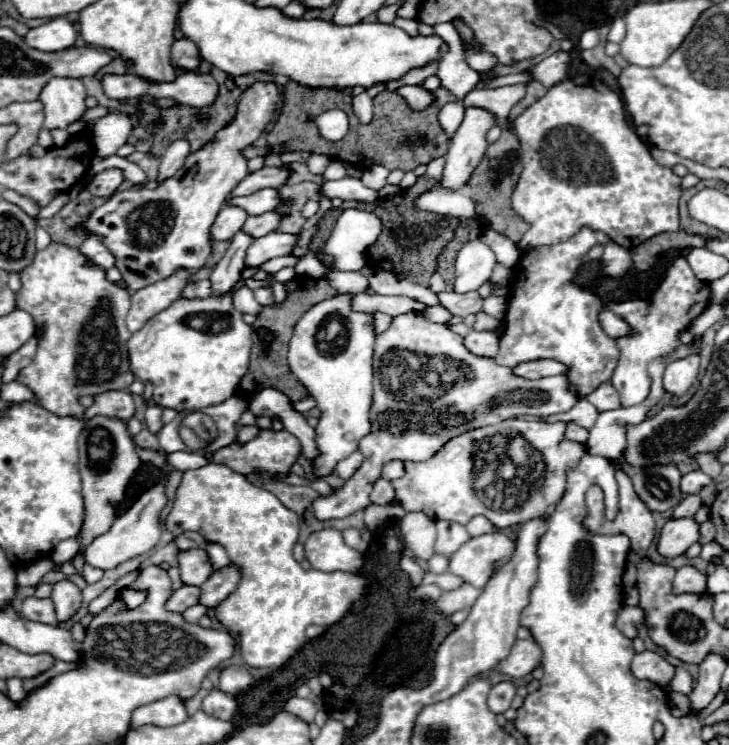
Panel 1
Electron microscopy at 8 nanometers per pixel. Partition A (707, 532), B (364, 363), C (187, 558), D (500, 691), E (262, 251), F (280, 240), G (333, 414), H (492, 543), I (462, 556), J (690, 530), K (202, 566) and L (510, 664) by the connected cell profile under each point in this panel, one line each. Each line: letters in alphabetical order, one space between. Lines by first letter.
A
B G
C K
D
E F
H I
J
L

